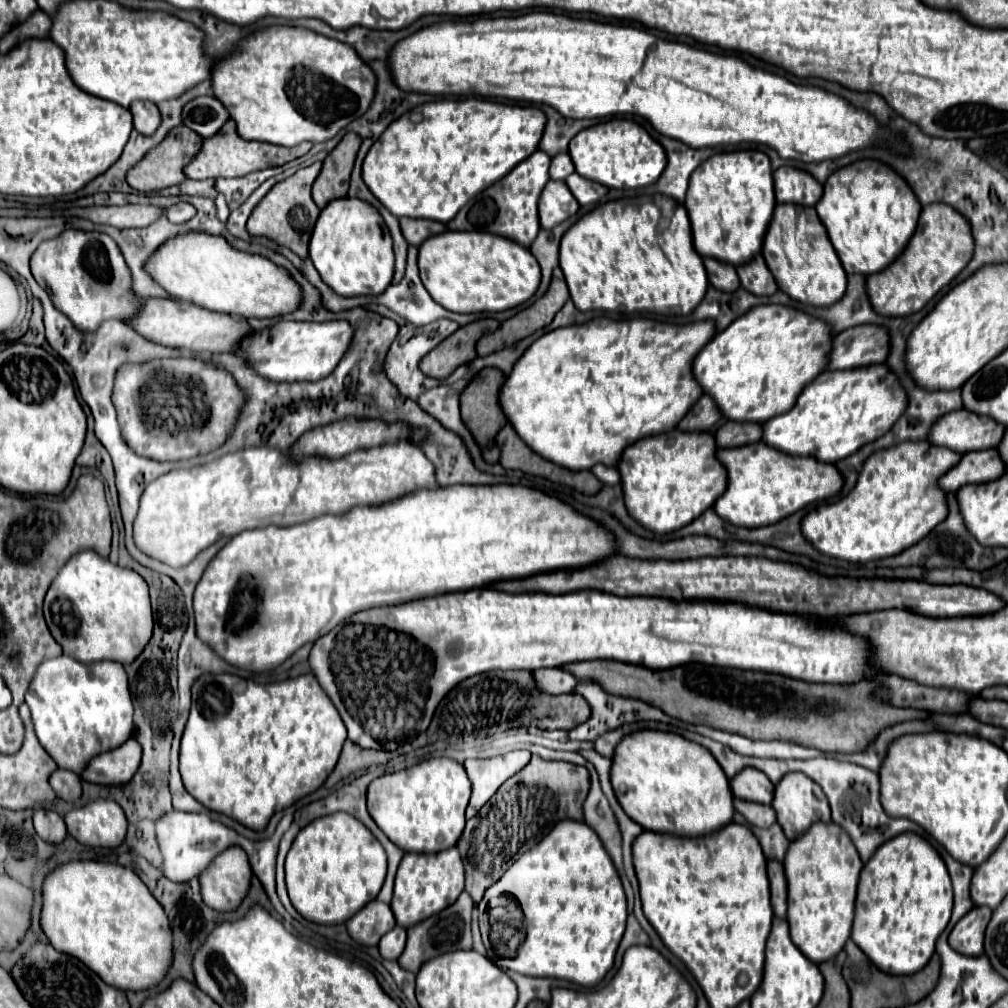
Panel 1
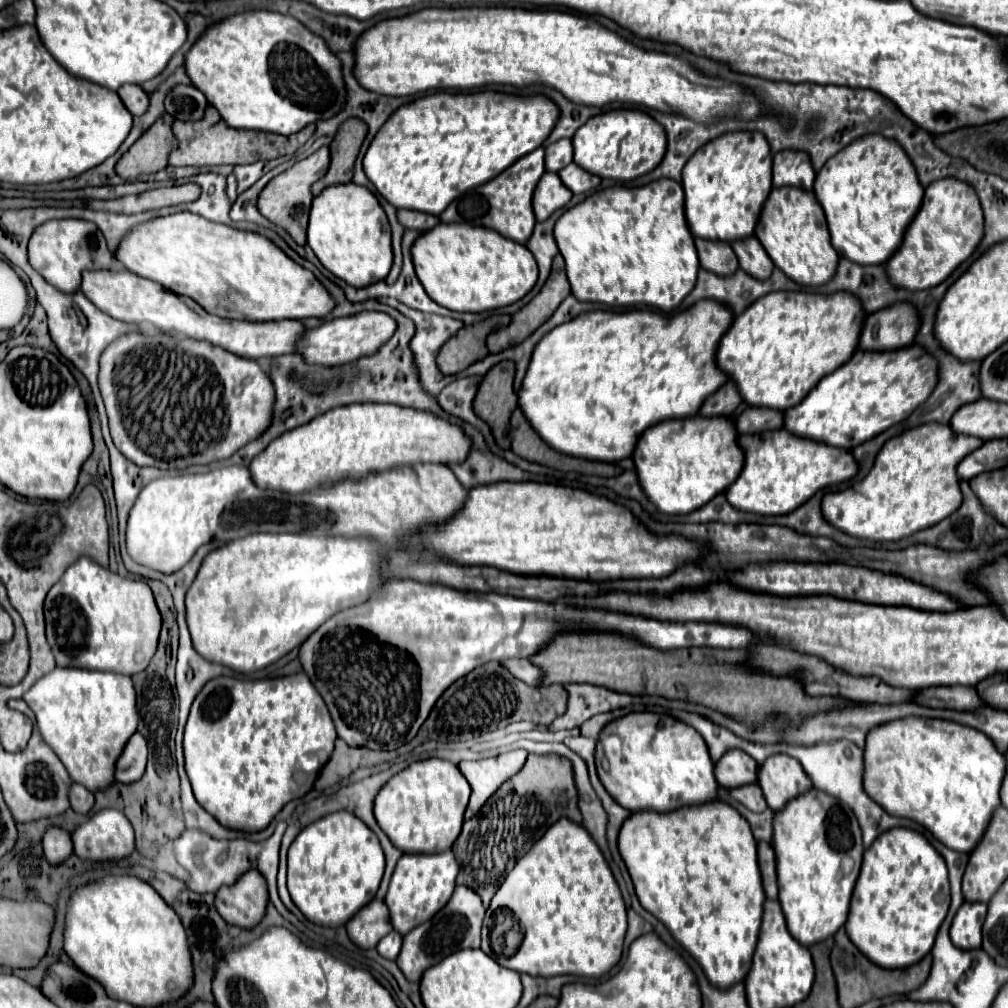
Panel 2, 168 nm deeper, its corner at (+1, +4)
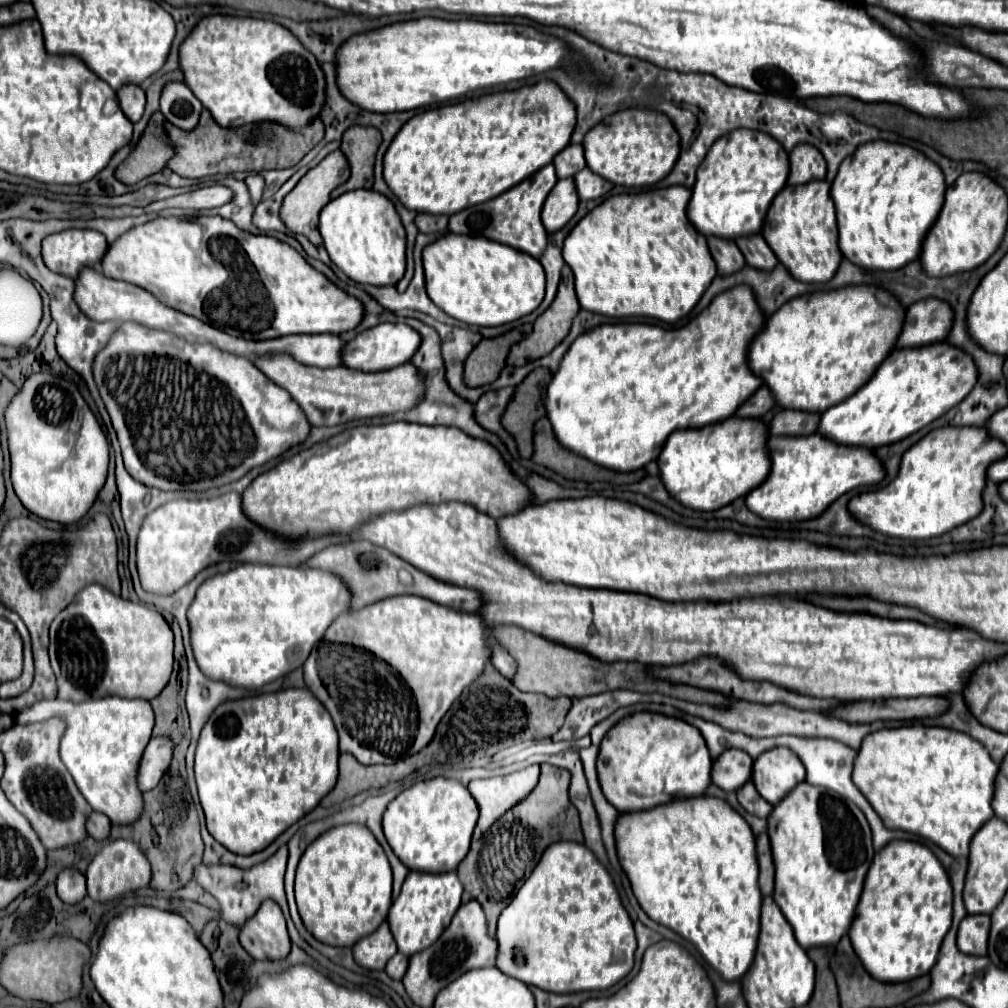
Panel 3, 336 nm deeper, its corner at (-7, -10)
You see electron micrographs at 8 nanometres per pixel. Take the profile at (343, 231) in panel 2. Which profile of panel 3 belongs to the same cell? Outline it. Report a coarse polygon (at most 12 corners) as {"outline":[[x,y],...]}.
{"outline":[[372,189],[320,213],[330,259],[354,281],[396,285],[406,231]]}

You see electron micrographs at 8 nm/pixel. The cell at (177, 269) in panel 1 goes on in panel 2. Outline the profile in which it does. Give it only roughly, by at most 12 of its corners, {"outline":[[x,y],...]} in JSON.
{"outline":[[188,211],[138,225],[128,271],[218,317],[324,317],[270,239]]}

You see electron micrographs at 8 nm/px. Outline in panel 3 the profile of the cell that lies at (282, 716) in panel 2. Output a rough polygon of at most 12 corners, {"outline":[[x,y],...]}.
{"outline":[[308,689],[222,703],[196,749],[208,831],[266,849],[338,779]]}

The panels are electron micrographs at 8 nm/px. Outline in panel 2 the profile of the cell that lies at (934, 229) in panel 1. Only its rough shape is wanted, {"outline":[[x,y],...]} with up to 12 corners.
{"outline":[[928,185],[886,263],[896,289],[936,287],[974,253],[980,201]]}

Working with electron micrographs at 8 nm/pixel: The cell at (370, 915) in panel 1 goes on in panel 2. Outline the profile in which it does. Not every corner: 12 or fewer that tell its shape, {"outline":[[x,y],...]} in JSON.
{"outline":[[370,901],[346,923],[354,945],[374,949],[392,931],[386,903]]}

